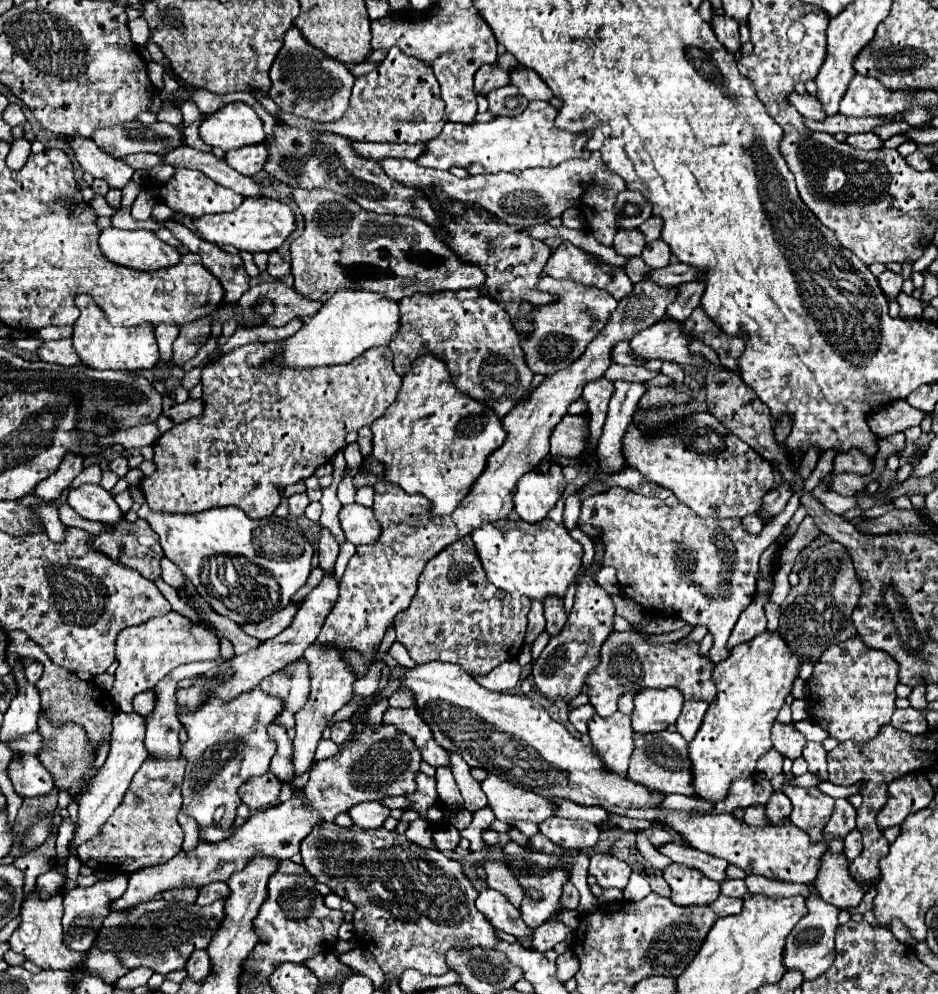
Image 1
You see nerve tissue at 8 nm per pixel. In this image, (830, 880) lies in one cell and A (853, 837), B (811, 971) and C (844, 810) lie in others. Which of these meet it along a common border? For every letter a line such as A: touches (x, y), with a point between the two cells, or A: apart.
A: touches (845, 851)
B: touches (823, 899)
C: touches (834, 836)

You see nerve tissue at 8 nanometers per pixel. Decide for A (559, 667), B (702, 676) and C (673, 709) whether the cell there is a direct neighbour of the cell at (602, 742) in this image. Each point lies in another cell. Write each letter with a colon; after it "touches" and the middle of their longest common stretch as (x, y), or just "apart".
A: apart
B: touches (605, 716)
C: touches (631, 724)

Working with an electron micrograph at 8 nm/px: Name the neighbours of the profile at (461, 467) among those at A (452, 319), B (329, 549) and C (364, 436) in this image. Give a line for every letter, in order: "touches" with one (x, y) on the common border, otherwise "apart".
A: touches (453, 382)
B: apart
C: touches (371, 439)

